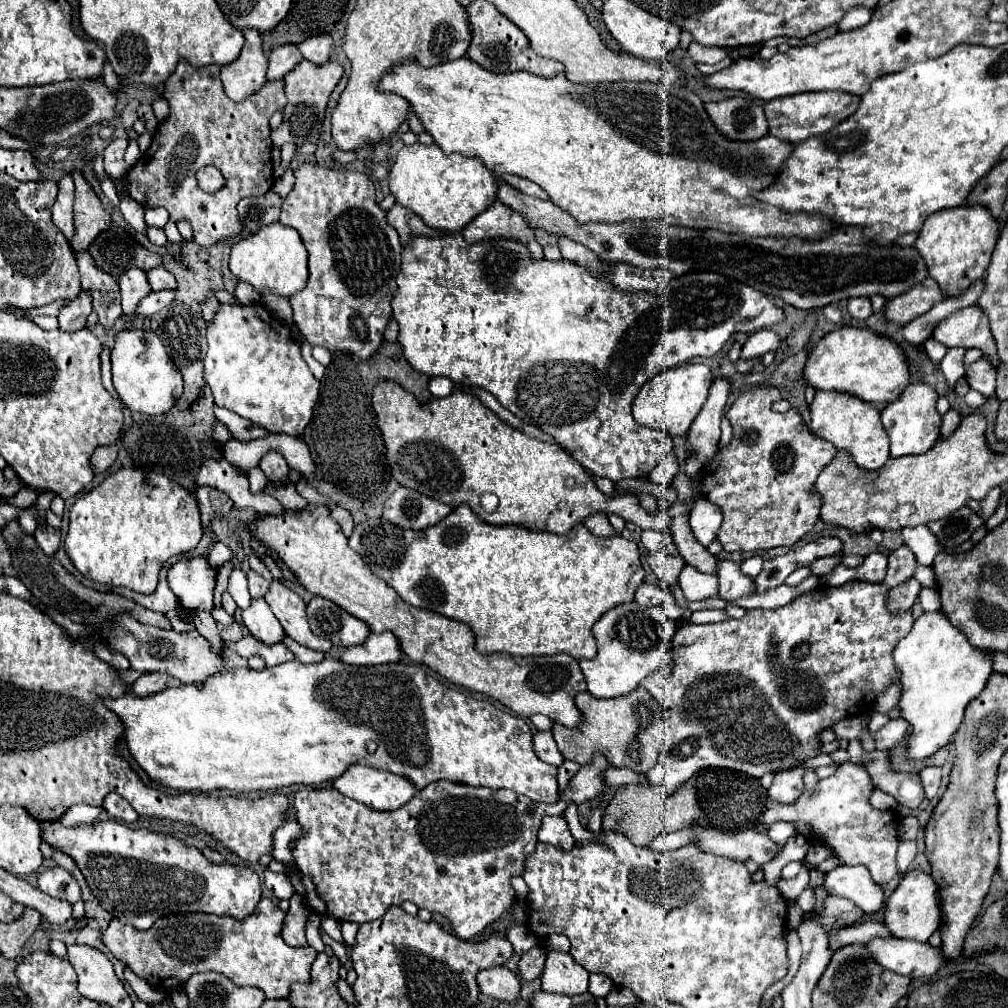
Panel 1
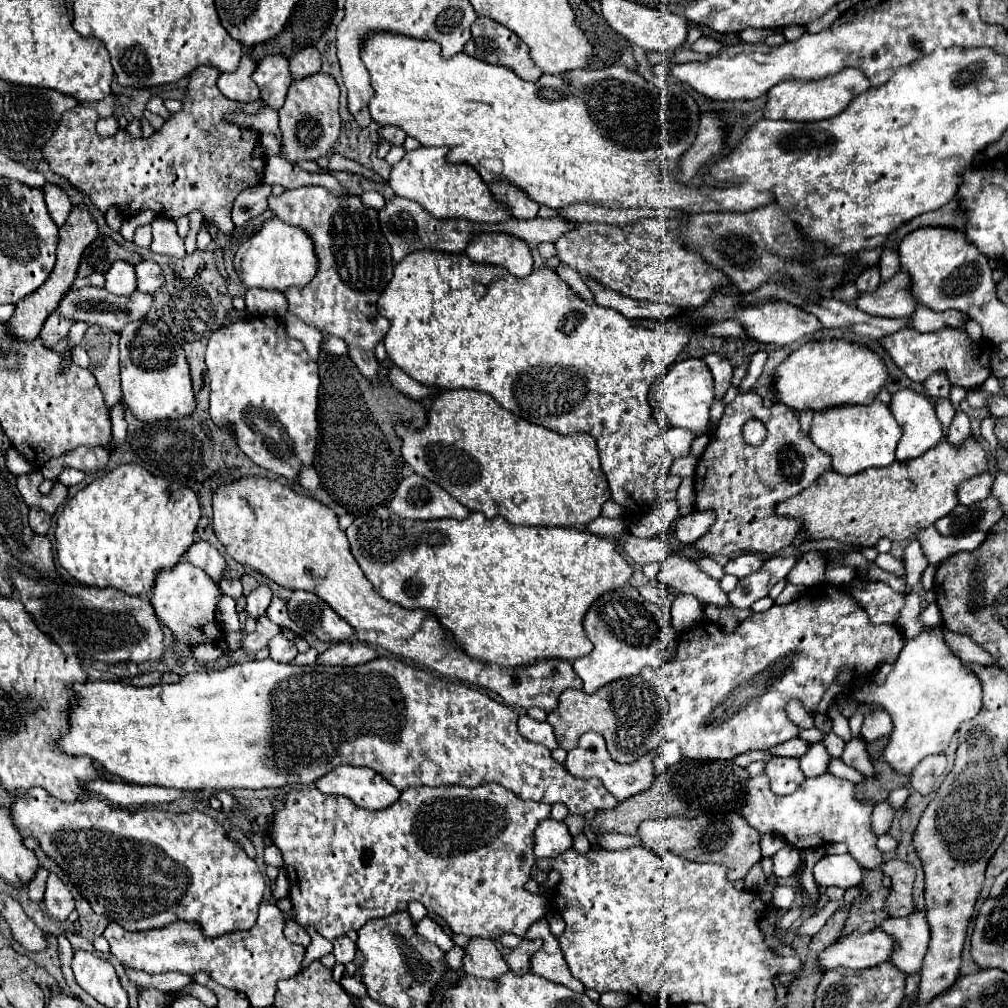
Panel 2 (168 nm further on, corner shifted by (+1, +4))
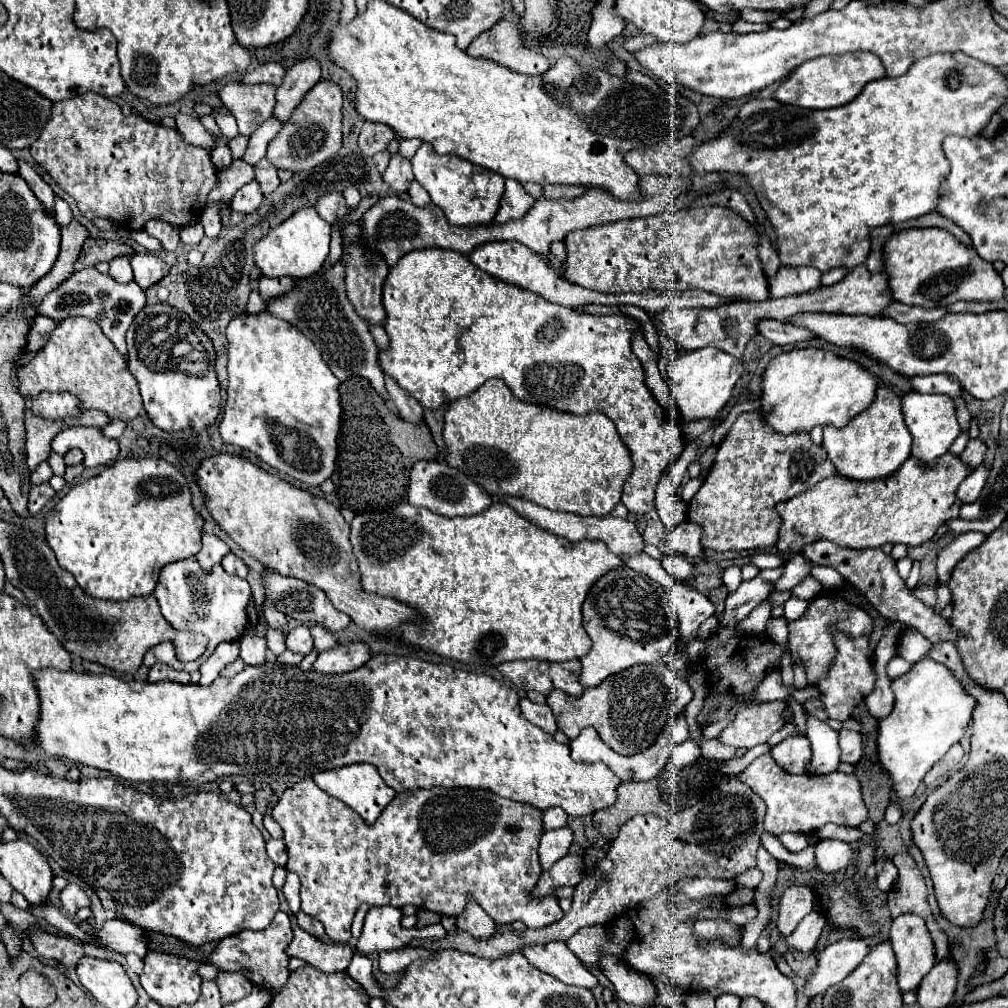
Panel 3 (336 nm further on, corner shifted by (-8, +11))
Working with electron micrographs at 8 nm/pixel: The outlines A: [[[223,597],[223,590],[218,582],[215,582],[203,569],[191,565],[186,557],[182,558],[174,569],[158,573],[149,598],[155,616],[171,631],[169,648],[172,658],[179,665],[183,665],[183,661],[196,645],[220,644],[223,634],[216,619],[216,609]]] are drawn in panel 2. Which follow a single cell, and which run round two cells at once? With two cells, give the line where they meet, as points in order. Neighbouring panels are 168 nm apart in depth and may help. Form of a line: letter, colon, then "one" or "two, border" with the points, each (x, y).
A: one

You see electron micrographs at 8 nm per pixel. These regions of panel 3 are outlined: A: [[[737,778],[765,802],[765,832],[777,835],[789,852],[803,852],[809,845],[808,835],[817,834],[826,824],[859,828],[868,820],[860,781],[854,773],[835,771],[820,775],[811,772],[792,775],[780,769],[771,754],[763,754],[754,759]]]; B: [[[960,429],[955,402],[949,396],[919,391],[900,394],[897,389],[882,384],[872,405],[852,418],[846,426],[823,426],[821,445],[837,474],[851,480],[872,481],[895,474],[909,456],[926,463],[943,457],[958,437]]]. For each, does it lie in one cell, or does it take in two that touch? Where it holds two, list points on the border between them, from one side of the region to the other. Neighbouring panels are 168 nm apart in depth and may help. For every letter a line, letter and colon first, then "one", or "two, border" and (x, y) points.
A: two, border (777, 835), (782, 832), (799, 832), (807, 835)
B: two, border (902, 394), (900, 397), (901, 409), (905, 426), (911, 435), (911, 455)

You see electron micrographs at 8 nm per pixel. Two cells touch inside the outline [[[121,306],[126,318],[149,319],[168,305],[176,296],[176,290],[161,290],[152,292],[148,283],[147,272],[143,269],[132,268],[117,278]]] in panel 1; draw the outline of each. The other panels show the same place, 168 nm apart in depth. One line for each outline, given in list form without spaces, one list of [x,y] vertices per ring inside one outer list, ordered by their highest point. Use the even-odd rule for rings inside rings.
[[[132,268],[117,278],[117,282],[124,317],[130,318],[131,313],[135,313],[140,301],[143,301],[144,297],[152,292],[148,283],[147,272],[143,269]]]
[[[161,290],[149,293],[143,301],[140,301],[135,313],[131,313],[130,319],[140,317],[148,320],[155,313],[171,305],[175,296],[176,290]]]

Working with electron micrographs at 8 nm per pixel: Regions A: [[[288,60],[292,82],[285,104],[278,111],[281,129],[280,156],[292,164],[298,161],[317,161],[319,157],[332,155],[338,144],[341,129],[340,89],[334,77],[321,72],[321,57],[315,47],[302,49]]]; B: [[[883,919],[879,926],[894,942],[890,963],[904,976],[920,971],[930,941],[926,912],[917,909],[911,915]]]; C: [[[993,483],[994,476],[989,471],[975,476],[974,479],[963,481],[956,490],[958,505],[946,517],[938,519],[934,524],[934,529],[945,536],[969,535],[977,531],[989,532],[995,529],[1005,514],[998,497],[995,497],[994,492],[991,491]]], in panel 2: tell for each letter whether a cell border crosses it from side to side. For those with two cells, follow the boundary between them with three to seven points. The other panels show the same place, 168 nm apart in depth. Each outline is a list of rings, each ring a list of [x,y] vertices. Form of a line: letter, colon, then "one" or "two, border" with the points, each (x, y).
A: two, border (320, 72), (306, 76), (292, 81)
B: one
C: two, border (990, 490), (981, 500), (967, 505), (958, 504)

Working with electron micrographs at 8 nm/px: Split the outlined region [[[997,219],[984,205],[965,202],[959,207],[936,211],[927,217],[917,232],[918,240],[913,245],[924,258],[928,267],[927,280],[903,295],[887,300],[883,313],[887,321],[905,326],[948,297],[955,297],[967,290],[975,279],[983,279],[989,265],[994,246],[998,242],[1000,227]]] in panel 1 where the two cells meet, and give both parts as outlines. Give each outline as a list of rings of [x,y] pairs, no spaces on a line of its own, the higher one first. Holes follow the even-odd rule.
[[[965,202],[959,207],[932,213],[917,232],[918,240],[913,247],[924,258],[929,276],[938,282],[947,297],[955,297],[967,290],[975,279],[985,278],[986,268],[999,239],[1000,227],[996,220],[984,205]]]
[[[928,276],[927,280],[915,285],[915,288],[887,300],[883,313],[887,321],[905,326],[930,312],[934,305],[947,298],[938,282]]]

